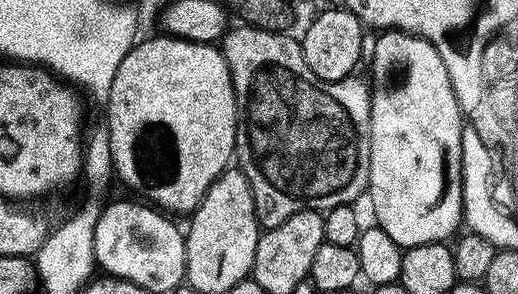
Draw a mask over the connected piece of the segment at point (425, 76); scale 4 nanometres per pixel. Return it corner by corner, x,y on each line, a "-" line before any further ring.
392,31
381,36
382,39
374,47
374,67
378,71
394,71
397,67
403,67
406,70
406,80
403,81
402,87
395,91
378,91
374,97
374,108
372,109
372,125
370,126
370,154
368,162
370,164
370,189
368,200
374,206
374,215
377,226
382,228
396,245
403,249
419,247
420,245
432,245
433,243
446,243
461,228
464,223
462,210
464,209
464,197
462,196
462,133
464,124
464,112
462,106
458,104
458,98
454,92
452,81
448,77
448,69
440,57
440,53
428,41
424,41
415,35
406,35
403,31

